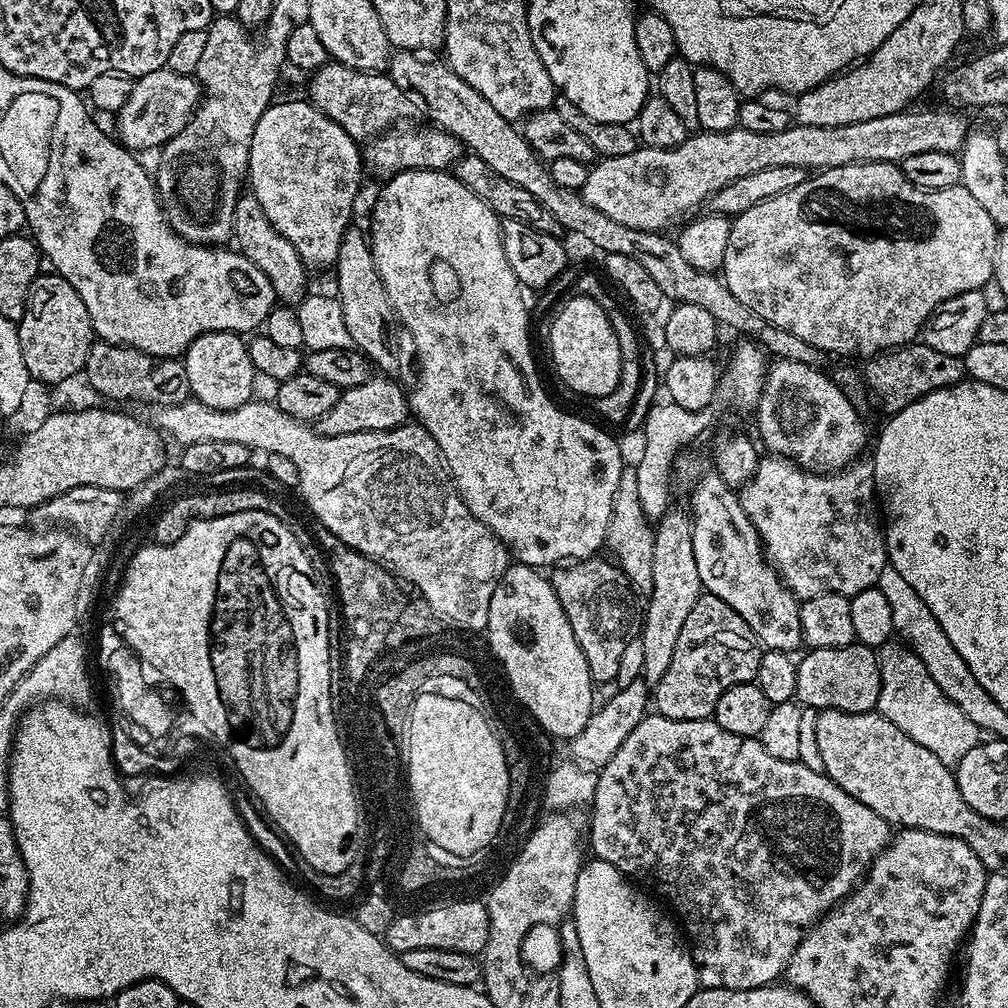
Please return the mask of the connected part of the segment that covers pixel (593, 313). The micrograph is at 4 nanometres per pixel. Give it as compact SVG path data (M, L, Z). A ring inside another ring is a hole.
M579 294L573 295L573 300L568 300L556 312L552 325L548 328L548 348L552 351L552 364L556 367L556 376L572 392L580 396L595 398L610 394L614 386L618 386L618 378L622 370L618 338L614 334L614 326L610 326L610 318L606 310L596 300Z

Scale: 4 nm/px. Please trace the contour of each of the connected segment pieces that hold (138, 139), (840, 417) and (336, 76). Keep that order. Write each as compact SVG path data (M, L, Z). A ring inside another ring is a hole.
M167 66L154 70L133 83L126 106L115 113L115 135L133 153L141 154L147 148L159 150L167 145L170 138L174 138L174 134L187 129L188 119L196 111L201 97L202 89L195 75L183 76Z
M773 359L767 365L760 400L754 409L756 428L760 431L759 443L764 443L771 455L782 456L810 472L837 472L863 453L860 451L864 448L864 424L855 406L848 401L844 393L847 391L831 375L823 376L817 370L817 367L810 364Z
M329 62L311 73L309 80L312 81L308 84L307 99L357 142L371 141L399 125L399 120L412 112L413 101L409 93L399 88L384 72L363 72L345 64Z

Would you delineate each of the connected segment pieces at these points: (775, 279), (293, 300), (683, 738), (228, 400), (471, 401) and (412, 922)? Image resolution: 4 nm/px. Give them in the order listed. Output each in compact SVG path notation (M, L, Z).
M895 163L883 164L851 164L837 168L825 168L809 175L794 190L786 190L758 206L750 206L742 215L731 221L729 241L722 267L722 279L727 284L730 294L742 302L742 306L750 306L758 318L766 323L778 326L782 330L790 330L802 342L814 346L821 353L837 352L840 356L864 356L871 358L878 352L889 348L899 348L901 344L913 343L919 337L920 327L926 318L946 298L954 298L958 294L979 292L984 283L993 279L994 258L996 257L996 237L998 225L985 208L976 201L959 183L946 189L922 189L914 185L904 176L904 171Z
M244 194L236 201L232 231L234 244L240 255L245 256L250 262L254 262L254 266L258 266L258 270L262 270L262 274L266 274L277 301L284 306L301 304L304 297L310 292L309 269L300 259L298 250L294 250L294 246L290 242L286 242L286 238L282 238L282 234L278 234L278 230L274 230L270 218L266 218L266 210L262 210L262 206L258 206L256 196Z
M659 714L645 715L644 720L638 722L638 726L634 726L634 730L630 730L630 735L627 736L626 742L622 742L622 746L618 746L614 758L610 758L610 762L606 762L604 767L599 769L596 793L593 796L590 811L592 811L592 820L590 816L590 832L592 828L591 855L595 857L595 859L610 862L612 868L618 869L620 873L631 878L633 881L639 882L641 885L649 884L649 886L644 886L651 889L657 897L665 896L665 898L672 903L673 909L671 908L671 911L675 913L679 923L682 925L682 932L686 937L686 943L692 954L692 966L700 988L750 990L751 988L766 988L773 982L779 981L781 977L785 975L790 958L794 954L794 950L798 950L804 933L807 932L813 924L817 924L831 908L835 908L840 901L844 900L852 893L853 888L863 880L864 873L867 872L869 866L872 865L872 858L877 856L882 849L887 846L890 839L890 826L888 823L878 814L874 814L874 810L870 810L870 806L862 806L862 802L858 802L858 798L850 798L850 794L846 794L846 790L842 790L838 787L836 783L828 776L825 776L823 772L810 770L806 765L801 764L799 760L782 761L779 758L772 758L770 754L763 749L763 746L760 745L759 739L745 738L738 734L730 734L730 730L722 730L722 726L718 726L715 719L712 718L706 720L671 720Z
M207 332L190 342L183 357L188 391L195 399L214 410L234 410L253 399L258 373L252 365L243 335L235 332Z
M412 168L409 172L395 173L389 180L392 181L381 187L380 196L372 208L370 243L376 269L386 286L386 294L398 314L400 323L414 338L418 379L415 381L416 389L410 392L410 408L415 419L432 435L434 442L440 447L440 455L444 457L451 479L456 481L456 488L466 502L470 514L474 514L474 518L483 522L501 540L513 561L527 564L529 568L548 570L561 562L575 562L595 557L599 553L596 551L599 548L603 549L608 539L612 503L626 461L620 453L619 442L607 432L607 427L599 428L598 425L591 424L590 421L583 420L572 412L563 412L548 397L547 390L540 385L540 376L536 373L536 360L532 357L532 344L528 341L528 308L524 305L523 296L525 293L514 270L510 270L510 262L506 262L501 218L486 201L470 191L451 171Z
M483 899L456 900L453 904L444 904L441 908L428 908L425 912L408 912L405 916L404 913L398 914L384 931L382 939L397 954L423 948L441 948L479 954L484 951L489 934L487 903Z

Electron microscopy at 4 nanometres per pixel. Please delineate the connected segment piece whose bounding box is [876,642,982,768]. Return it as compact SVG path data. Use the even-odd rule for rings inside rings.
M900 642L883 644L877 649L877 656L880 686L876 710L914 742L930 750L943 765L954 768L964 754L980 742L980 729L946 698L934 678L927 673L922 660L907 645Z

